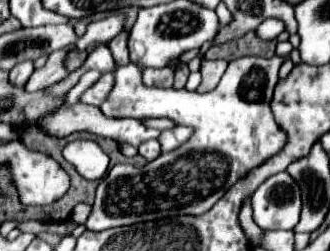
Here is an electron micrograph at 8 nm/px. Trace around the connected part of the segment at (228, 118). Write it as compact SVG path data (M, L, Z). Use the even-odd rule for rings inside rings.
M240 57L230 61L224 77L220 79L218 87L208 93L190 93L186 89L150 89L142 85L138 67L130 63L128 67L118 67L114 77L114 89L112 95L104 101L100 107L106 117L131 117L136 119L165 117L174 121L176 125L190 125L196 129L192 139L182 145L180 149L174 149L170 153L162 153L158 159L146 163L144 167L124 165L118 163L100 179L96 187L96 201L92 207L92 213L86 221L86 227L92 231L104 231L120 225L134 225L142 221L154 221L162 217L172 215L200 215L208 211L238 179L242 179L252 167L264 163L268 157L276 155L280 147L284 145L284 131L276 125L272 111L270 111L270 99L274 85L278 81L278 69L282 65L284 57Z

